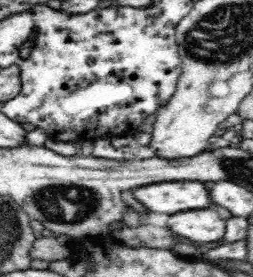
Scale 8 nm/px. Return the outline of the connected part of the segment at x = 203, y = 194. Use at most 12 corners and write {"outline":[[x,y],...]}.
{"outline":[[163,182],[133,189],[148,212],[208,208],[207,183]]}

